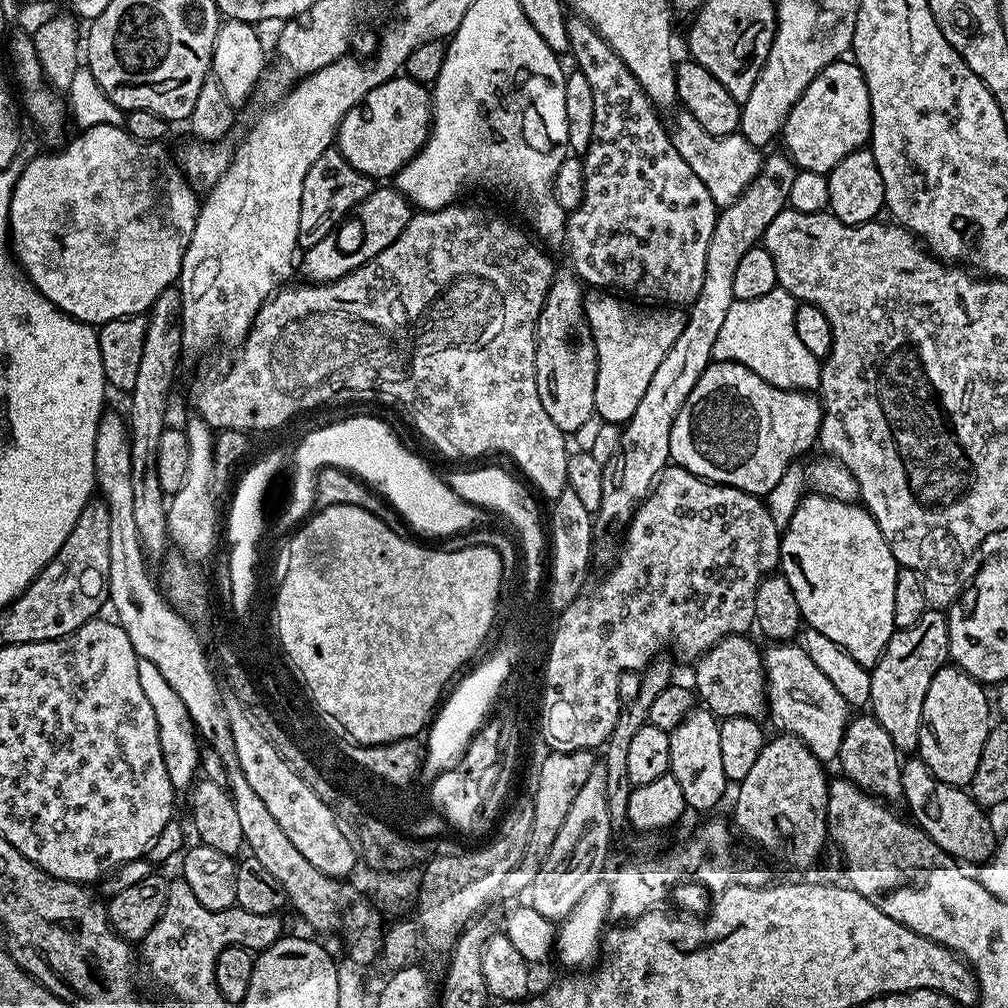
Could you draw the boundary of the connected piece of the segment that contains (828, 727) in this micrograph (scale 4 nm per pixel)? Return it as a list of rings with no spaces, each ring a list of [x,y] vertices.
[[[776,642],[772,648],[764,648],[764,682],[766,685],[766,712],[772,715],[772,724],[781,733],[789,736],[797,736],[803,744],[809,748],[821,762],[835,761],[840,755],[842,746],[842,734],[846,734],[846,726],[850,719],[850,705],[838,690],[834,690],[834,685],[828,681],[826,674],[810,662],[806,650],[796,642]]]

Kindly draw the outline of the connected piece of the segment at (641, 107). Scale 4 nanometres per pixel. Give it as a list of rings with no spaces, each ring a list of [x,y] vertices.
[[[575,14],[568,17],[568,47],[570,56],[576,59],[575,67],[586,76],[586,81],[590,84],[594,100],[592,140],[589,143],[588,152],[582,156],[584,161],[584,197],[568,218],[566,249],[568,248],[569,254],[572,255],[573,266],[571,265],[571,267],[574,269],[575,275],[579,276],[585,285],[596,290],[633,292],[634,295],[641,296],[641,298],[636,297],[641,301],[659,302],[664,306],[691,305],[692,301],[698,298],[698,290],[702,290],[702,282],[706,278],[706,250],[710,250],[710,238],[714,234],[718,215],[716,204],[710,198],[710,190],[706,190],[706,186],[702,186],[702,178],[698,178],[698,174],[694,174],[694,170],[690,170],[690,166],[686,166],[682,154],[678,154],[678,150],[674,150],[669,129],[660,125],[659,118],[655,116],[657,113],[654,111],[652,101],[642,90],[638,78],[634,78],[634,74],[630,74],[626,62],[622,62],[622,58],[618,58],[618,54],[614,54],[612,47],[601,38],[587,20]]]

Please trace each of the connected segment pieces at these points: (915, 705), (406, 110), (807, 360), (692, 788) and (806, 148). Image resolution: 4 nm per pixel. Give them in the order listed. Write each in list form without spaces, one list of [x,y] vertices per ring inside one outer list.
[[[929,610],[914,622],[914,626],[893,632],[890,642],[884,647],[880,660],[870,669],[870,705],[871,715],[883,726],[886,734],[901,754],[912,754],[917,751],[922,726],[922,702],[926,702],[926,690],[930,690],[930,682],[940,668],[945,667],[948,660],[948,618],[943,611]]]
[[[397,74],[384,84],[380,84],[360,104],[359,108],[351,108],[342,118],[340,129],[336,131],[335,147],[344,155],[346,162],[354,166],[362,174],[379,178],[379,176],[395,177],[397,172],[407,166],[420,152],[432,127],[432,98],[429,89],[423,84],[414,82],[409,76]]]
[[[779,286],[762,298],[736,299],[726,313],[722,330],[714,342],[713,361],[746,366],[775,388],[819,389],[822,364],[798,339],[798,330],[794,328],[797,303],[785,288]]]
[[[693,710],[670,734],[670,774],[682,786],[684,803],[689,809],[704,812],[712,808],[730,788],[726,770],[722,770],[722,746],[718,742],[720,725],[707,710]]]
[[[841,58],[835,60],[830,66],[823,68],[806,86],[802,98],[790,110],[782,131],[783,151],[791,156],[797,169],[806,172],[829,173],[842,158],[846,158],[852,152],[861,151],[869,143],[872,135],[872,111],[870,110],[870,94],[864,81],[864,75],[859,66],[851,59]]]

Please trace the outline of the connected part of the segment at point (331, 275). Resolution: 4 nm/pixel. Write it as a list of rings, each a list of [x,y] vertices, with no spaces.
[[[378,186],[358,205],[359,212],[360,241],[357,242],[353,252],[343,252],[336,245],[337,237],[332,234],[324,237],[322,242],[303,249],[304,276],[308,279],[305,281],[312,284],[330,284],[334,280],[341,280],[355,268],[361,268],[363,264],[370,262],[370,258],[382,254],[382,250],[386,250],[386,246],[393,244],[402,234],[402,230],[406,230],[406,226],[412,221],[414,208],[395,186],[388,186],[388,188]]]

